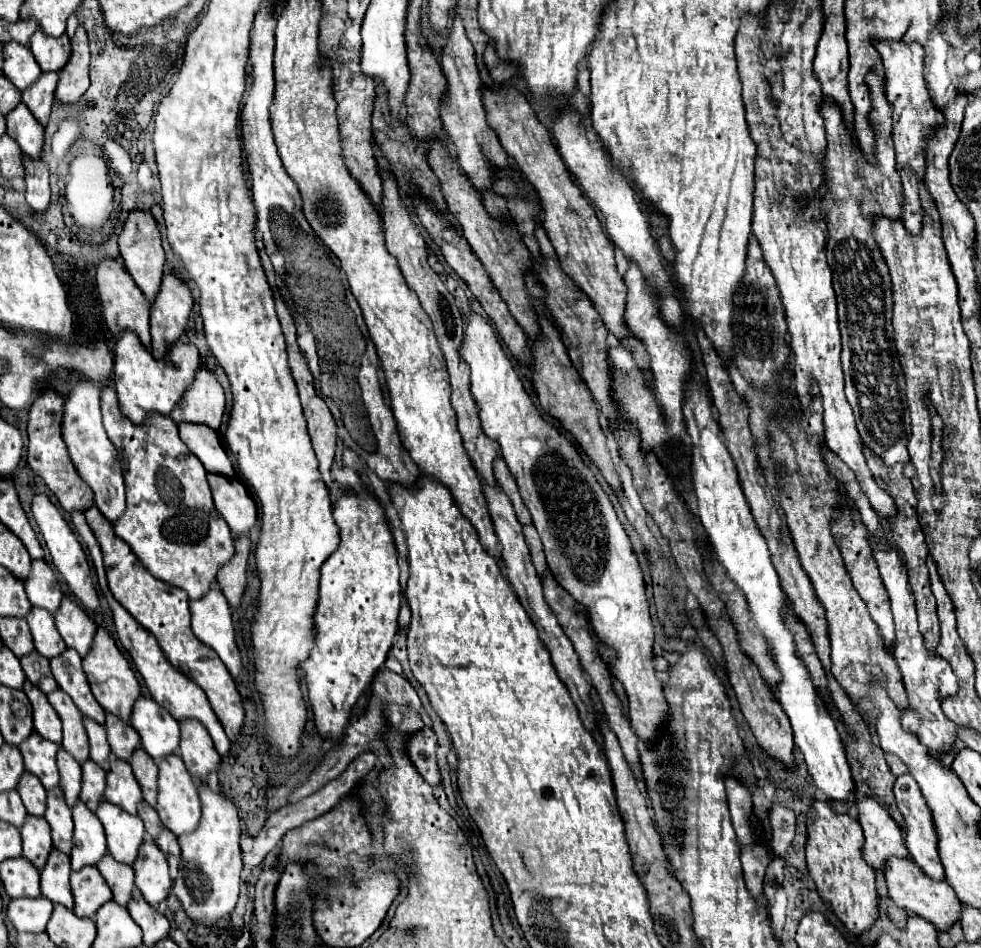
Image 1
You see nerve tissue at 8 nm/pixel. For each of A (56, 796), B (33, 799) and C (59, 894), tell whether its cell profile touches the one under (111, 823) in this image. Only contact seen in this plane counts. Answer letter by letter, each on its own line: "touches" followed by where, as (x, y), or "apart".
A: apart
B: apart
C: apart

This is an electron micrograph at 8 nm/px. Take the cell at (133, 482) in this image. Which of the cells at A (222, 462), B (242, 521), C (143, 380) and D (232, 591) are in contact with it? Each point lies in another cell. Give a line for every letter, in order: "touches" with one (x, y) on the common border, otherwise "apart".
A: touches (190, 451)
B: touches (216, 509)
C: touches (129, 418)
D: touches (228, 561)

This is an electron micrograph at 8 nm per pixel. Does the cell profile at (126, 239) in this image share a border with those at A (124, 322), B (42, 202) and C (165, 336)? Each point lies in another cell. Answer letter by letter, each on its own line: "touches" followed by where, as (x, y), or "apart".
A: touches (135, 283)
B: apart
C: touches (160, 285)

